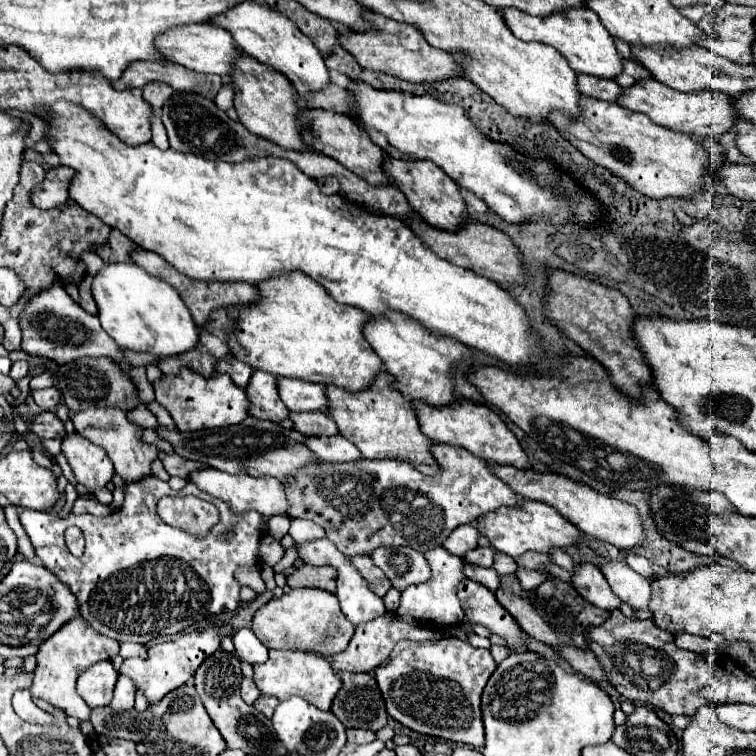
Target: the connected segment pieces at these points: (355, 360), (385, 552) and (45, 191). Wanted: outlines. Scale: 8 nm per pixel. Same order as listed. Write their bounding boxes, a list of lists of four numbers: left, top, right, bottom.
[[230,272,384,392],[370,548,430,590],[32,166,74,210]]

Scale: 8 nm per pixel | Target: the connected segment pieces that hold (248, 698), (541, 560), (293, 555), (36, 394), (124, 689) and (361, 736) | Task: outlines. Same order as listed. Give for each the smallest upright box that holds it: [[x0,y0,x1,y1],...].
[[240,678,262,704],[516,552,552,570],[274,544,298,572],[30,388,60,410],[110,676,134,712],[347,729,376,744]]

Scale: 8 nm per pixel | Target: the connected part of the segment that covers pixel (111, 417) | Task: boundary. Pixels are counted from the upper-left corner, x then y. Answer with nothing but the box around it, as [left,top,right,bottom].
[70,408,158,482]

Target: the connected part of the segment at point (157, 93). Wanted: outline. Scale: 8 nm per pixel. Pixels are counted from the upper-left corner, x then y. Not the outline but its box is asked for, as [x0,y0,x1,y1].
[142,82,174,112]

